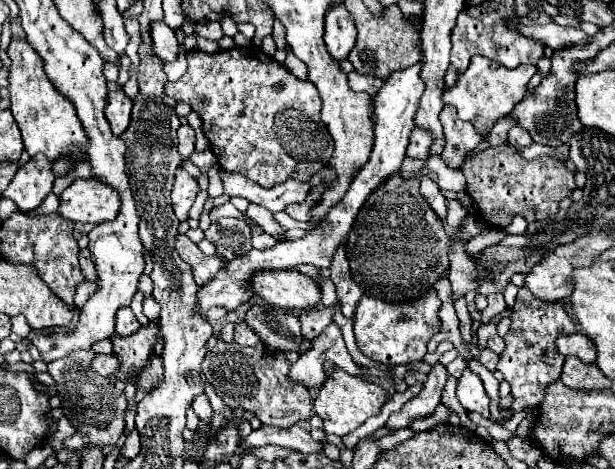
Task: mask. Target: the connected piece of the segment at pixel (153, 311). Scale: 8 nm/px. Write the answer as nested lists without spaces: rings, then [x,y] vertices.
[[[145,297],[145,301],[143,301],[143,313],[145,313],[145,317],[147,319],[155,319],[155,317],[159,317],[159,301],[155,299],[155,297]]]

